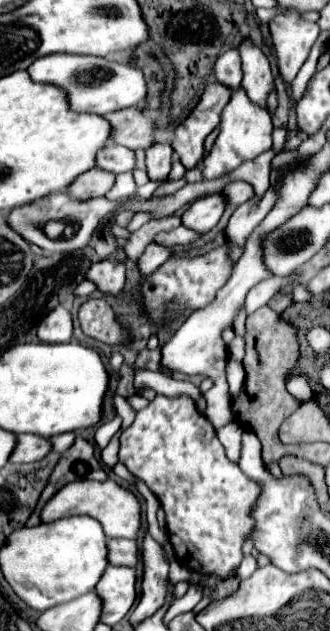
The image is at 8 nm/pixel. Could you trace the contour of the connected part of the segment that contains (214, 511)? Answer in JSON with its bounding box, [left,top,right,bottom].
[119,394,261,602]

